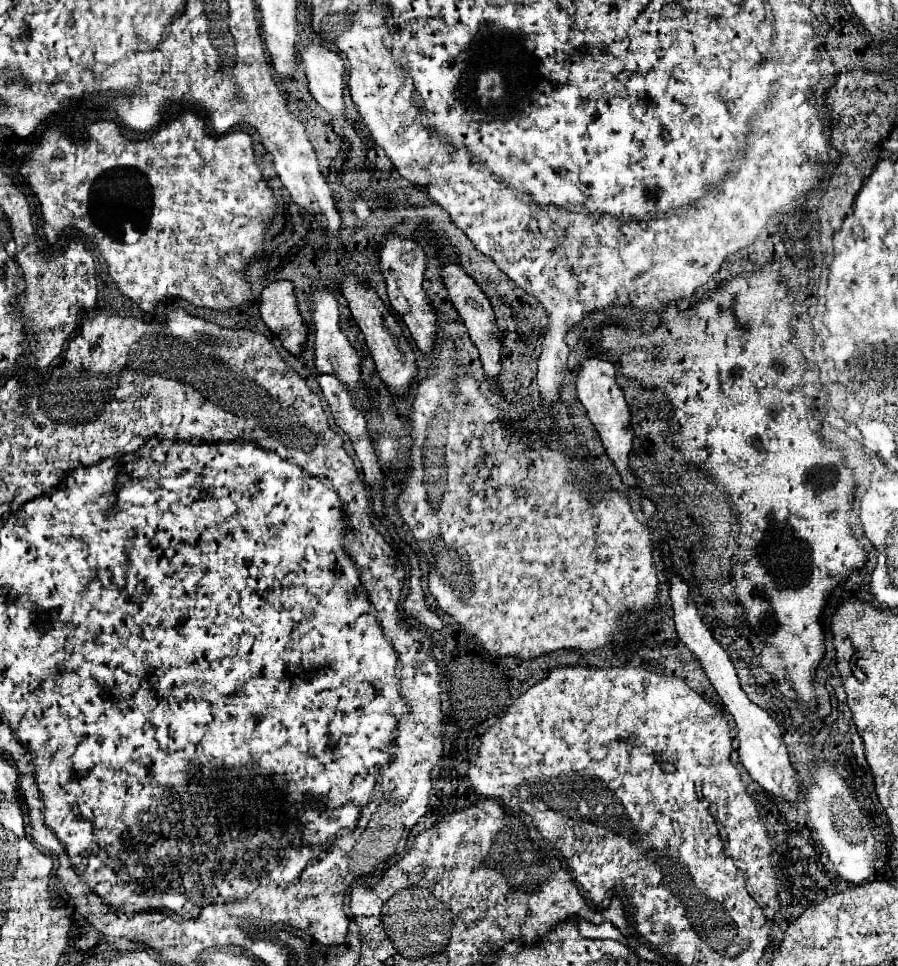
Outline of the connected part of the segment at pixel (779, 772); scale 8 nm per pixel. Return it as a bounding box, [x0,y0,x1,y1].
[669,576,801,800]

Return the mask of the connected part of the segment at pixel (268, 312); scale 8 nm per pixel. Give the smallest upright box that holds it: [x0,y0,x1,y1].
[259,280,307,356]

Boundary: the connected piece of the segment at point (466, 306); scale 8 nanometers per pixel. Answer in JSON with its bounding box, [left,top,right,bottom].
[441,262,501,378]

